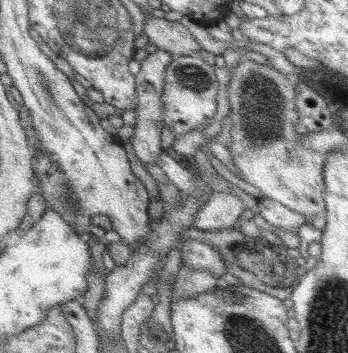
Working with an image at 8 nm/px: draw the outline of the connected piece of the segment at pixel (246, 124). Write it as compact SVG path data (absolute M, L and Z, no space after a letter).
M238 61L230 69L230 78L227 85L227 100L230 106L229 113L225 116L230 119L231 144L228 148L231 162L230 172L237 178L258 188L264 199L273 200L282 206L310 219L314 216L325 214L324 201L322 198L322 156L316 152L304 149L299 143L300 135L294 131L297 123L297 114L294 102L296 92L293 80L278 73L269 65L260 65L251 61Z

